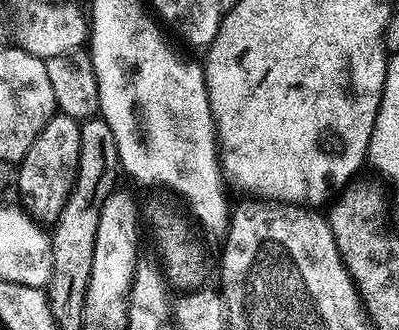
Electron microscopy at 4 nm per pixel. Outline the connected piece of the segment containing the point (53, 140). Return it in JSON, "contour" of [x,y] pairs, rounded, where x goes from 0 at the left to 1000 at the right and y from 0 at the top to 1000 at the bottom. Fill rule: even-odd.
{"contour":[[[140,342],[98,403],[45,506],[50,515],[43,552],[63,612],[58,618],[85,670],[145,670],[188,555],[198,479],[201,373],[185,358]]]}

